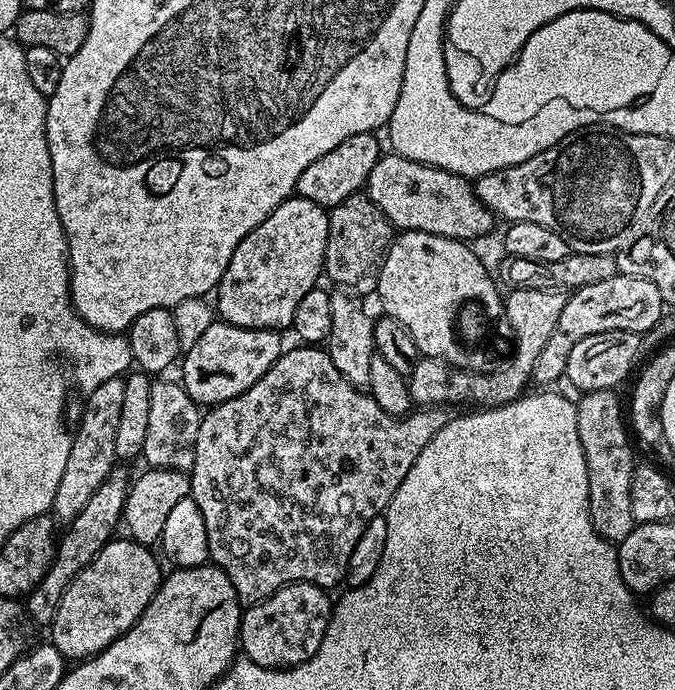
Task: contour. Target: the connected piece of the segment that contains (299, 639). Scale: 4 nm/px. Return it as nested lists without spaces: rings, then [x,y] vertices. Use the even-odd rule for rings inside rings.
[[[285,584],[273,596],[243,609],[238,648],[250,661],[263,668],[293,668],[306,662],[320,649],[332,621],[333,601],[317,584]]]

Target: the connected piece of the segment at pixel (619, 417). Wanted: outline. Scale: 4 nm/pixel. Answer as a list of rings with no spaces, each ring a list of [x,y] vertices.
[[[612,390],[586,392],[579,397],[576,404],[578,438],[582,442],[586,458],[590,522],[599,536],[609,542],[625,540],[637,525],[634,510],[630,506],[630,482],[634,478],[638,460],[632,457],[626,412],[622,407],[622,400],[620,404],[616,395]]]

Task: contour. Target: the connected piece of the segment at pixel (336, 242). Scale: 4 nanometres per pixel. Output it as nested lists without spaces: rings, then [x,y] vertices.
[[[357,194],[344,199],[329,211],[327,246],[324,255],[324,274],[336,282],[343,291],[357,297],[372,296],[380,277],[380,265],[394,229],[387,218],[380,215],[378,206],[370,202],[367,194]]]

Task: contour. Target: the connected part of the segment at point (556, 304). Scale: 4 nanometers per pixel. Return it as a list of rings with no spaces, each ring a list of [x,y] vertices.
[[[512,288],[504,296],[504,314],[508,318],[508,324],[512,328],[514,347],[510,353],[510,359],[501,363],[492,372],[465,372],[454,370],[451,364],[445,360],[430,360],[421,358],[418,366],[414,366],[412,375],[408,377],[410,394],[413,401],[420,406],[453,406],[452,404],[472,404],[473,409],[501,408],[525,395],[526,389],[532,384],[532,371],[534,364],[538,362],[538,356],[542,354],[542,346],[550,342],[550,334],[554,334],[554,326],[558,326],[558,318],[562,318],[562,310],[566,306],[568,296],[560,290],[530,290],[529,288]]]

